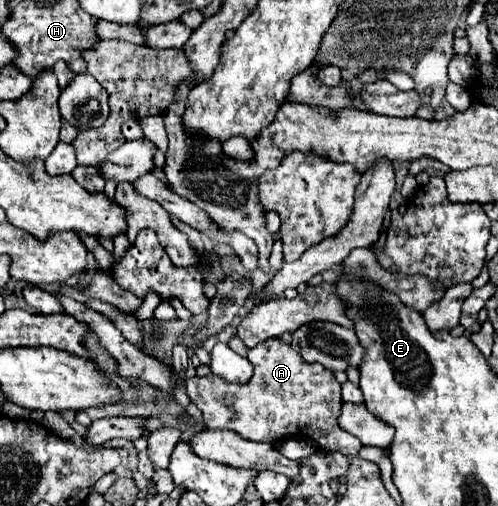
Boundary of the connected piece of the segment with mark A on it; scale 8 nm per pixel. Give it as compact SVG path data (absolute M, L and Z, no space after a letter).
M267 339L249 351L253 377L245 385L223 383L217 375L187 379L187 395L201 409L209 429L231 429L249 441L277 445L281 439L305 439L325 451L357 455L361 441L345 433L339 423L341 385L323 365L309 365L283 339Z

